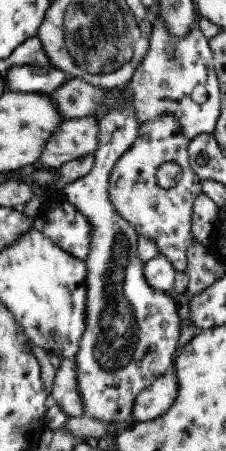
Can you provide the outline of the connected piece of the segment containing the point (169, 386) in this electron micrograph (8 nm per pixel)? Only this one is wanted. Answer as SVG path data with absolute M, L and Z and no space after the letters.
M170 368L163 377L143 389L133 405L133 414L139 422L147 422L165 415L179 395L177 372Z

